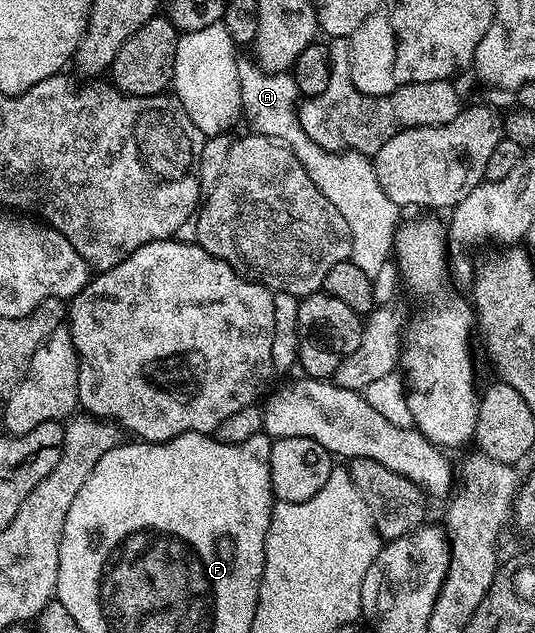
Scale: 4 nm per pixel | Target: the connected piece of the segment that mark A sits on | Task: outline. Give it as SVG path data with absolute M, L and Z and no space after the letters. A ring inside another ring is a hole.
M246 54L240 55L237 62L237 78L241 82L242 119L245 124L247 120L248 126L251 127L248 129L252 133L268 136L290 148L293 155L301 162L301 166L305 166L309 178L313 178L317 190L321 190L321 194L325 194L325 198L329 198L329 202L333 202L333 206L337 206L341 218L345 218L345 222L349 225L350 259L360 270L365 270L365 274L375 276L381 271L381 266L385 266L392 259L395 247L395 229L401 222L400 205L395 204L393 198L389 198L389 194L385 194L385 190L381 190L381 182L377 182L374 163L364 153L354 150L327 152L321 146L317 146L317 142L313 142L309 138L309 134L305 134L297 111L301 97L297 90L297 82L290 71L267 72L250 55L247 56Z

